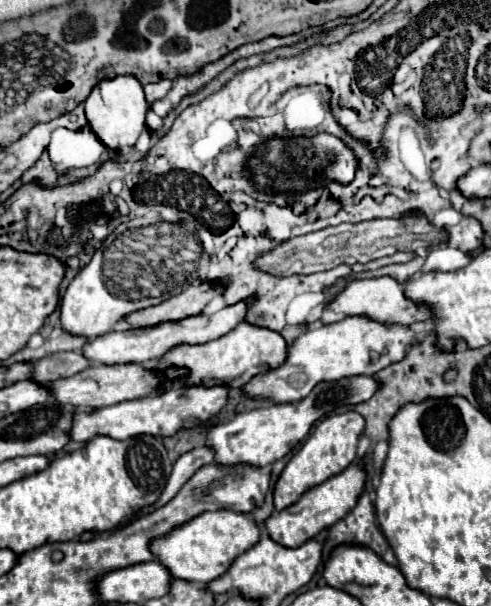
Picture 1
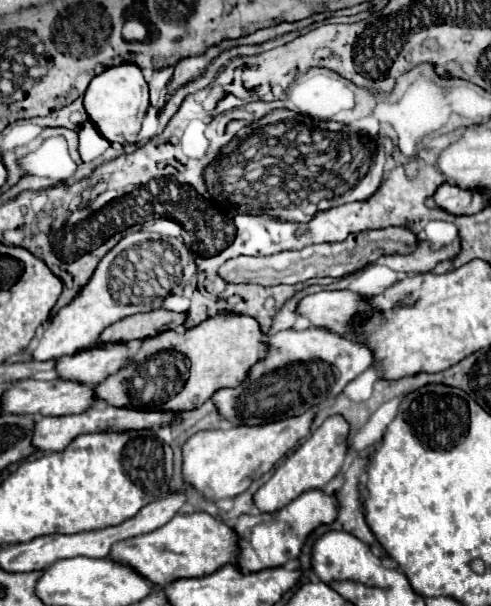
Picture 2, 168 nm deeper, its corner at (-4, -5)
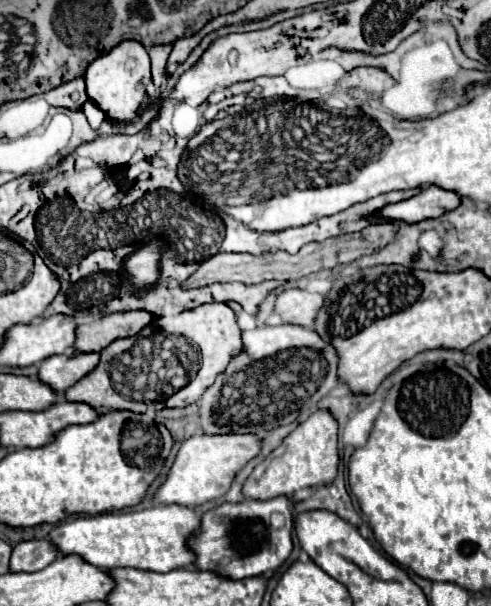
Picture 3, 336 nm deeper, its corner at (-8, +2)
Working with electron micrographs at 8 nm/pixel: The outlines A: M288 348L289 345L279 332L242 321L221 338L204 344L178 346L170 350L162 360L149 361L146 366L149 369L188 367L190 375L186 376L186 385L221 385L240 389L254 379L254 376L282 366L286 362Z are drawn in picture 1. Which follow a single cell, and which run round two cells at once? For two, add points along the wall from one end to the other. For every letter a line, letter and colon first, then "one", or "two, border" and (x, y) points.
A: one

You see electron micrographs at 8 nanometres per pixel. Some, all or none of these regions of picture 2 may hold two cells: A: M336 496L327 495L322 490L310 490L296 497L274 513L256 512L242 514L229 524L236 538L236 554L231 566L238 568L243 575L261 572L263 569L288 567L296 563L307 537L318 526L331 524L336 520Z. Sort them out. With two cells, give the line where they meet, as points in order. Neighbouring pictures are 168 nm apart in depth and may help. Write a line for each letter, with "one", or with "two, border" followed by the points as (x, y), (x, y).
A: one

